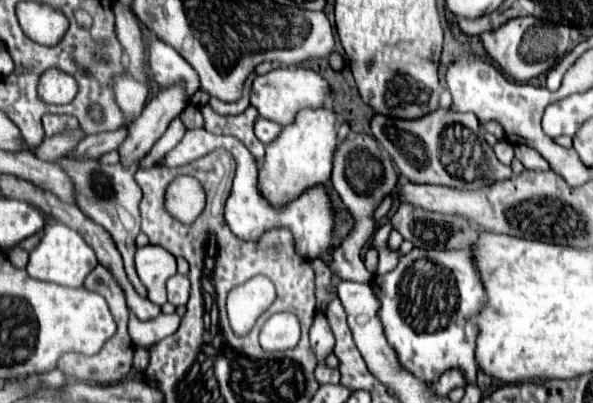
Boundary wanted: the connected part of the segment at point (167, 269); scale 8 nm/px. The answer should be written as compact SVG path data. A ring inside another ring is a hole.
M147 244L143 248L137 248L137 252L135 252L135 270L137 270L141 282L149 290L147 298L153 304L162 306L162 313L175 313L176 307L167 302L167 296L165 296L165 280L177 272L175 256L165 252L161 246Z

